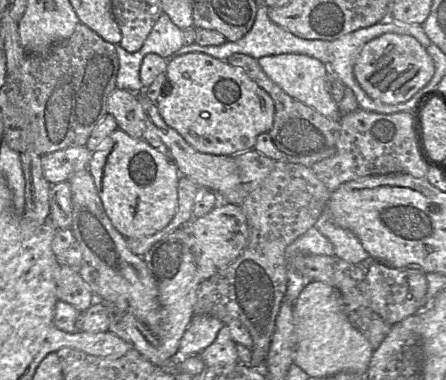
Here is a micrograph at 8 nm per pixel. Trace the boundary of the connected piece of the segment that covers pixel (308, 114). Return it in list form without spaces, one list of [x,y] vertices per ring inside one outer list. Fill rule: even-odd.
[[[235,53],[226,61],[234,67],[241,68],[250,79],[265,90],[273,99],[274,121],[268,133],[277,149],[287,156],[307,157],[336,146],[340,132],[339,120],[329,119],[312,107],[288,95],[266,75],[257,59],[245,54]]]

